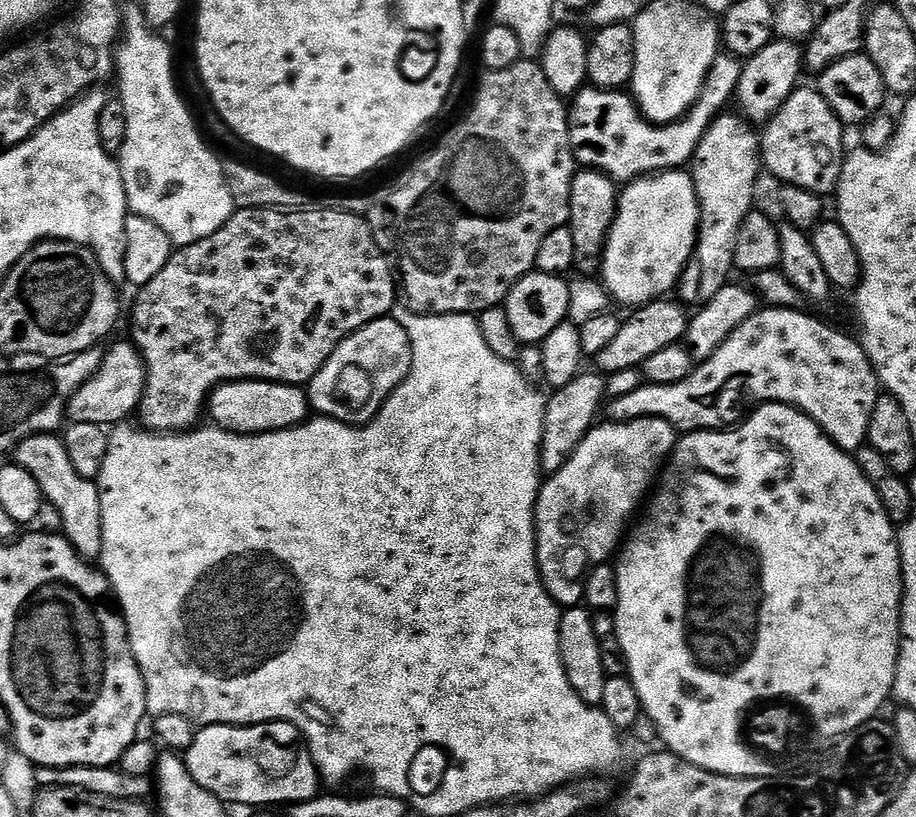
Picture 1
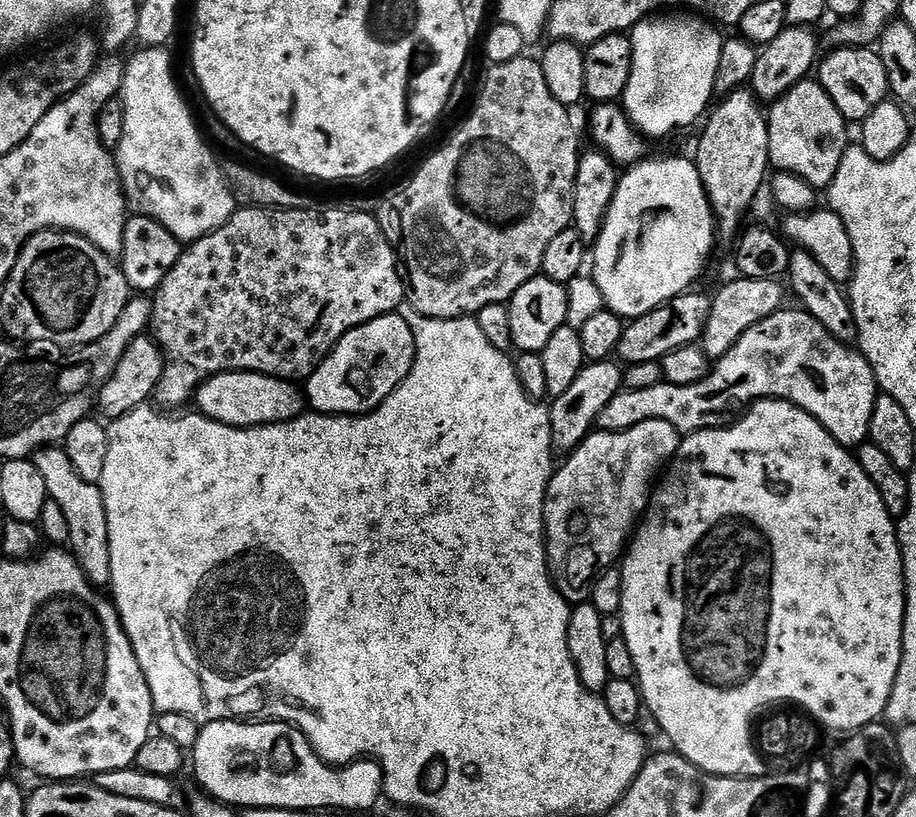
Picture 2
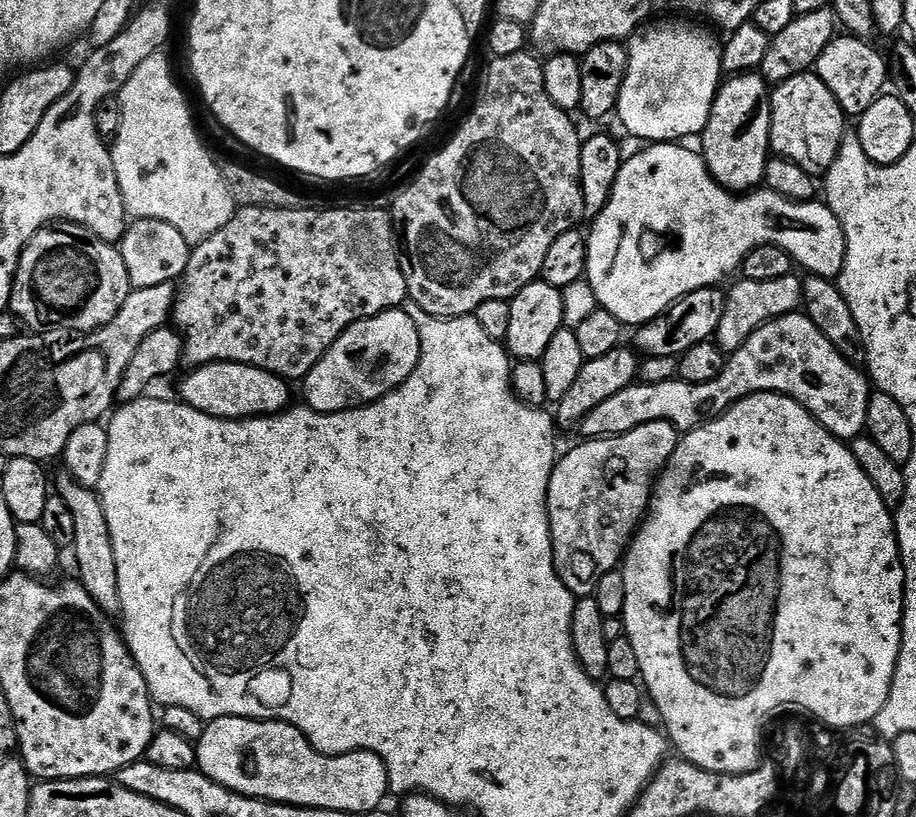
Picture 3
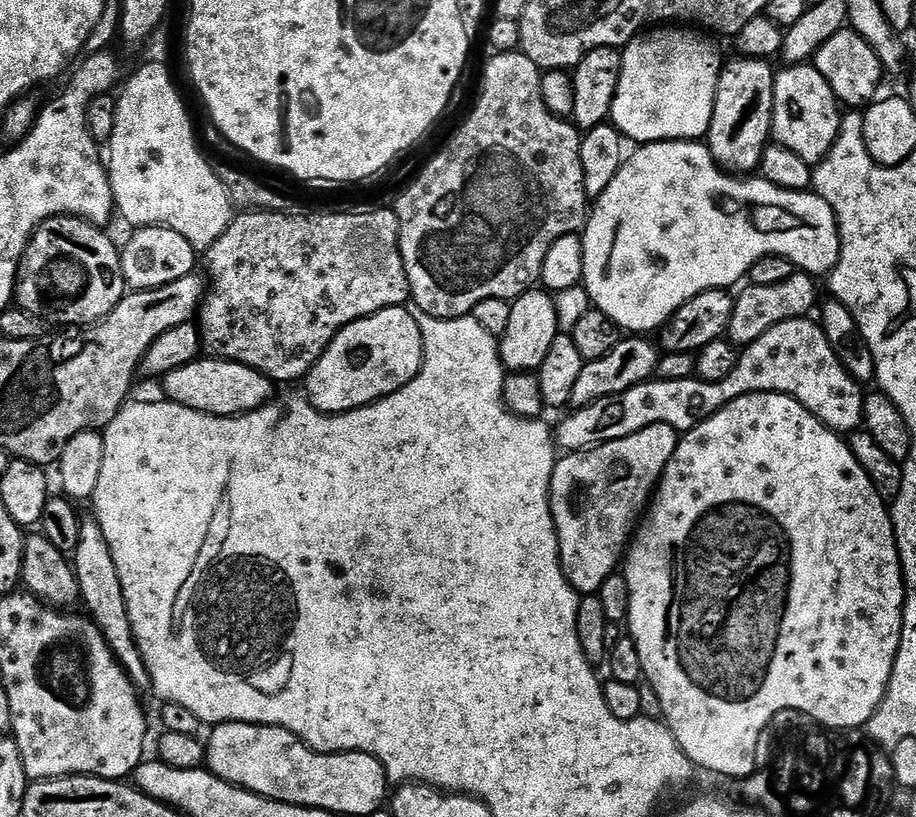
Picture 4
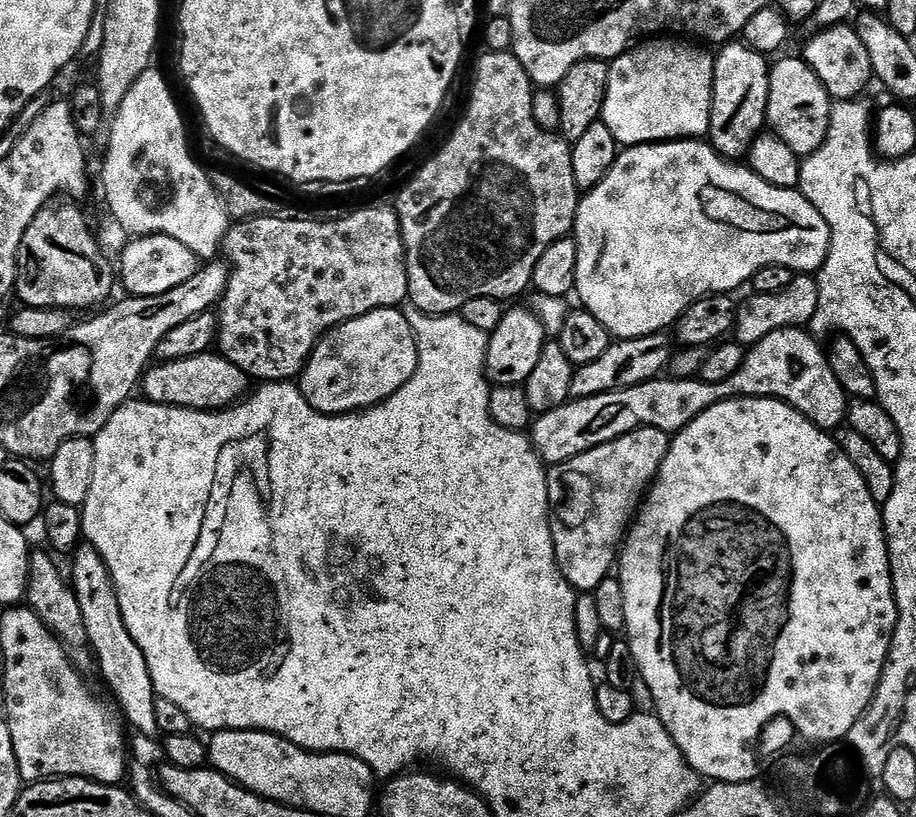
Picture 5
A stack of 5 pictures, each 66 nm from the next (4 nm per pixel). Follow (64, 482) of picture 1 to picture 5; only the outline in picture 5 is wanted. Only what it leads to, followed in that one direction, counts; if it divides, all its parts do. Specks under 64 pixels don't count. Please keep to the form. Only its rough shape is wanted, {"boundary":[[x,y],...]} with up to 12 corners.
{"boundary":[[81,543],[70,583],[95,663],[125,718],[159,737],[150,666],[116,583]]}

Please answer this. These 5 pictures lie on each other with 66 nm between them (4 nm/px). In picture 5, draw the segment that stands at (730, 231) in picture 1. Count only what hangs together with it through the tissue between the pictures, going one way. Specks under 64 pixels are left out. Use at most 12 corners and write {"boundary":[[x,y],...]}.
{"boundary":[[715,53],[710,143],[736,162],[765,131],[770,60]]}

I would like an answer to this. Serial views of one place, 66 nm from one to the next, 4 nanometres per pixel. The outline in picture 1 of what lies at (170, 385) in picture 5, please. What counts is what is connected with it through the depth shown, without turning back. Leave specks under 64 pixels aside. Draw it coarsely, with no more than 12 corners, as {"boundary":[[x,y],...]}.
{"boundary":[[230,380],[208,397],[211,423],[239,436],[310,416],[307,391]]}

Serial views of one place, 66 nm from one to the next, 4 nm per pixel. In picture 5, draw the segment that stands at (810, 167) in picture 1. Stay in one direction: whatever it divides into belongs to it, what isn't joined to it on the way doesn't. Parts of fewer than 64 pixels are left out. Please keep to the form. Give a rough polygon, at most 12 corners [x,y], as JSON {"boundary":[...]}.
{"boundary":[[799,55],[771,65],[767,123],[801,158],[834,103]]}

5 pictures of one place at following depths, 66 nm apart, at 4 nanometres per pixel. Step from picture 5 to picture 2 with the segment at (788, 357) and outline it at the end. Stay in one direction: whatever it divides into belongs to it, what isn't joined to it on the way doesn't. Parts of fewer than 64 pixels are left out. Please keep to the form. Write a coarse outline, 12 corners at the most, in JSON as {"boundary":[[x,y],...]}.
{"boundary":[[809,312],[750,326],[702,382],[622,390],[602,432],[682,434],[788,400],[843,448],[869,439],[863,352]]}

